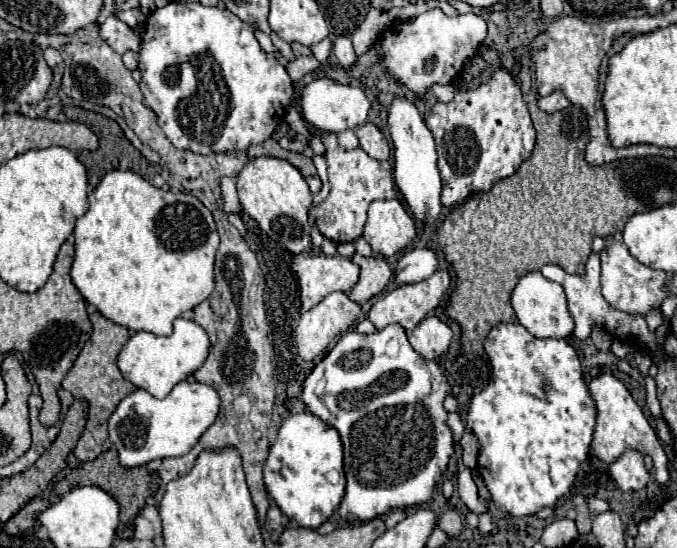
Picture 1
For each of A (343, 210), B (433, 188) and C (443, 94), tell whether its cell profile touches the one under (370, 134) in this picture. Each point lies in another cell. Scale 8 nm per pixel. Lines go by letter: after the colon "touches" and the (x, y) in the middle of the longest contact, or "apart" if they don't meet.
A: touches (372, 156)
B: touches (391, 147)
C: apart

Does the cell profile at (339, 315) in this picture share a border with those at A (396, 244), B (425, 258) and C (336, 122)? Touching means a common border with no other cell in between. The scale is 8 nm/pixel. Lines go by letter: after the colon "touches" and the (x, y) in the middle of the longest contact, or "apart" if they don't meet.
A: apart
B: apart
C: apart

